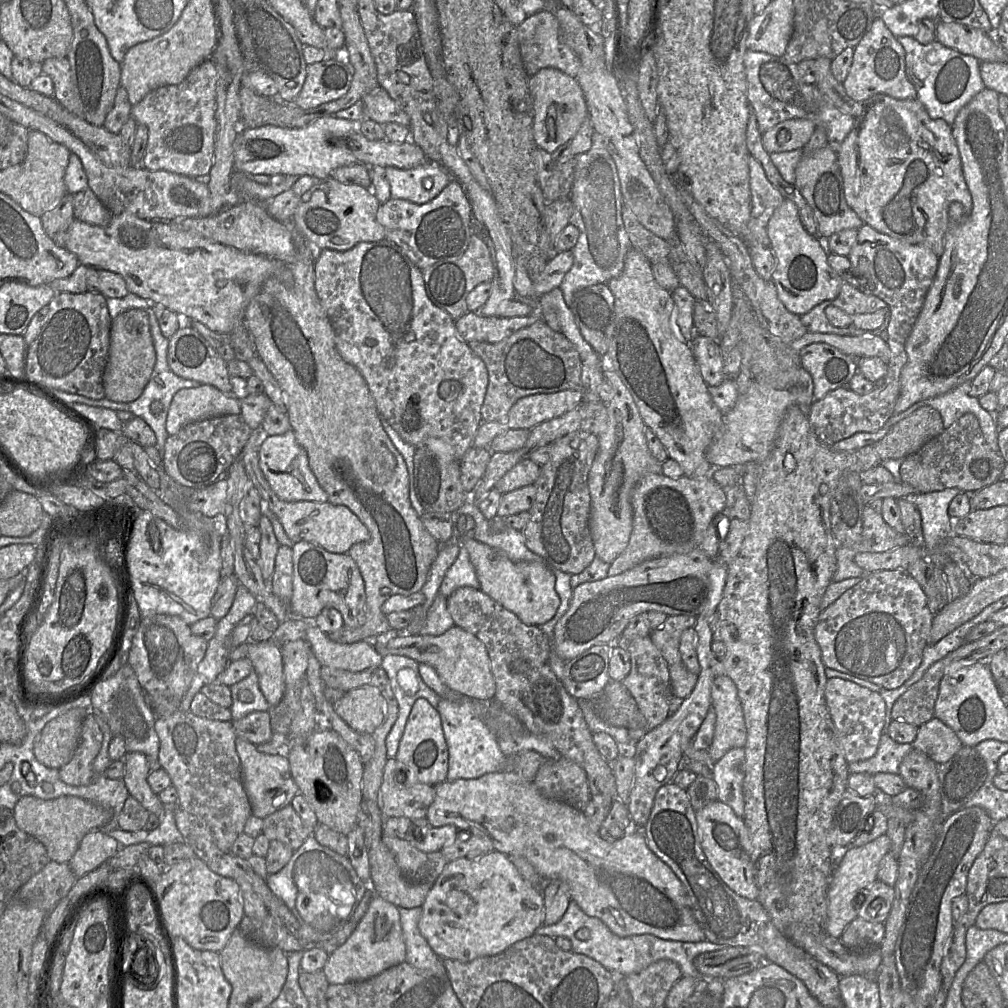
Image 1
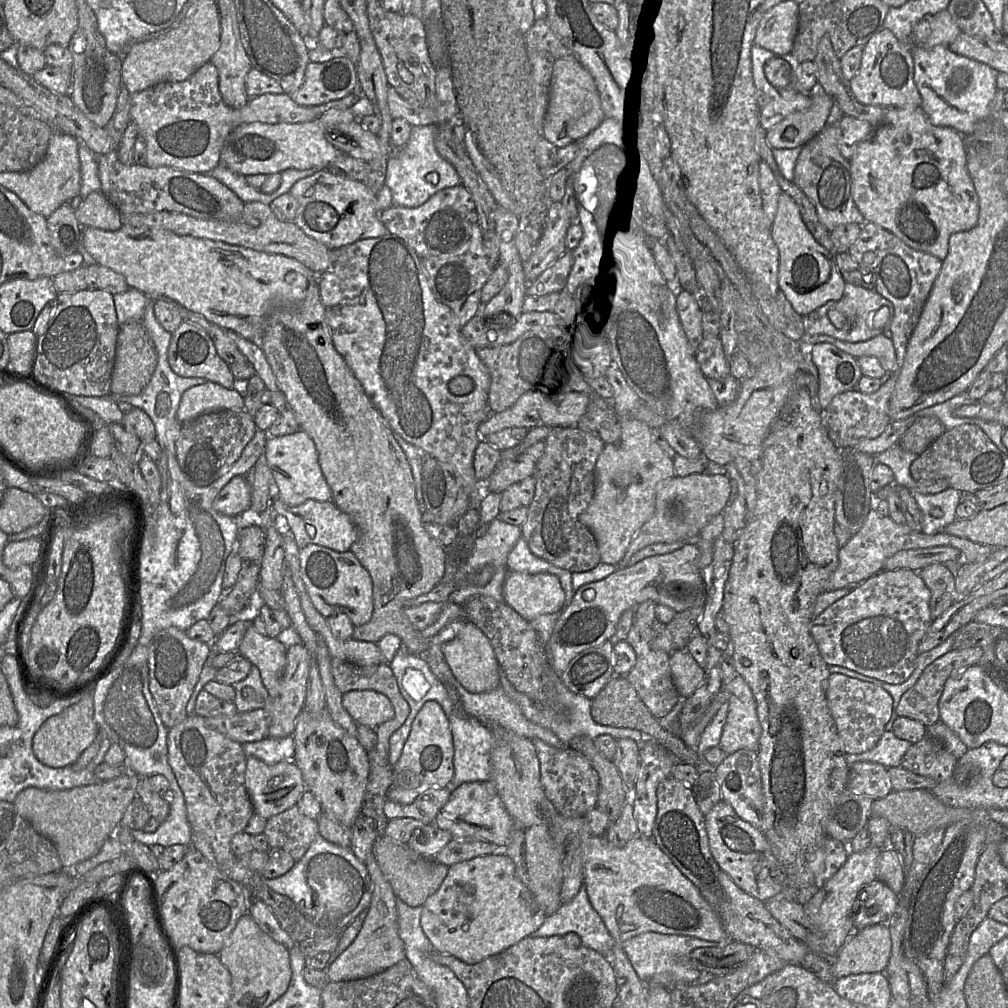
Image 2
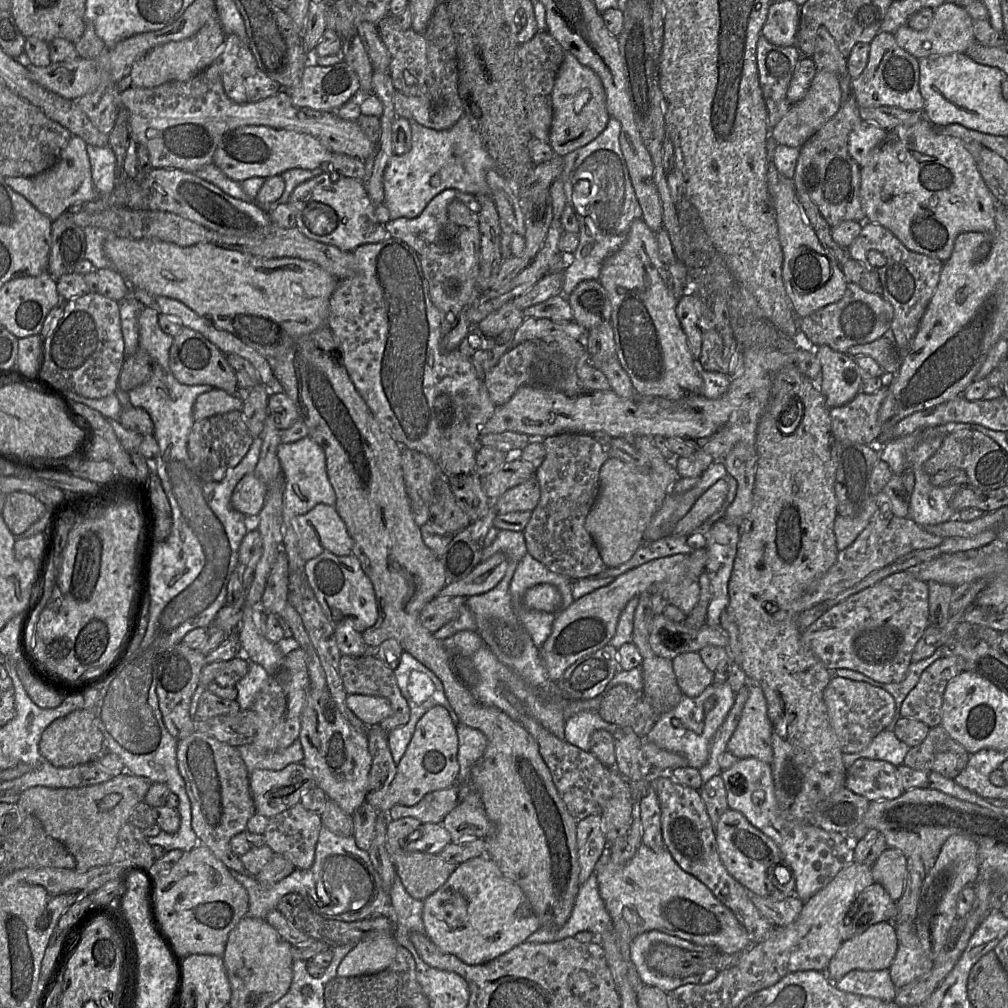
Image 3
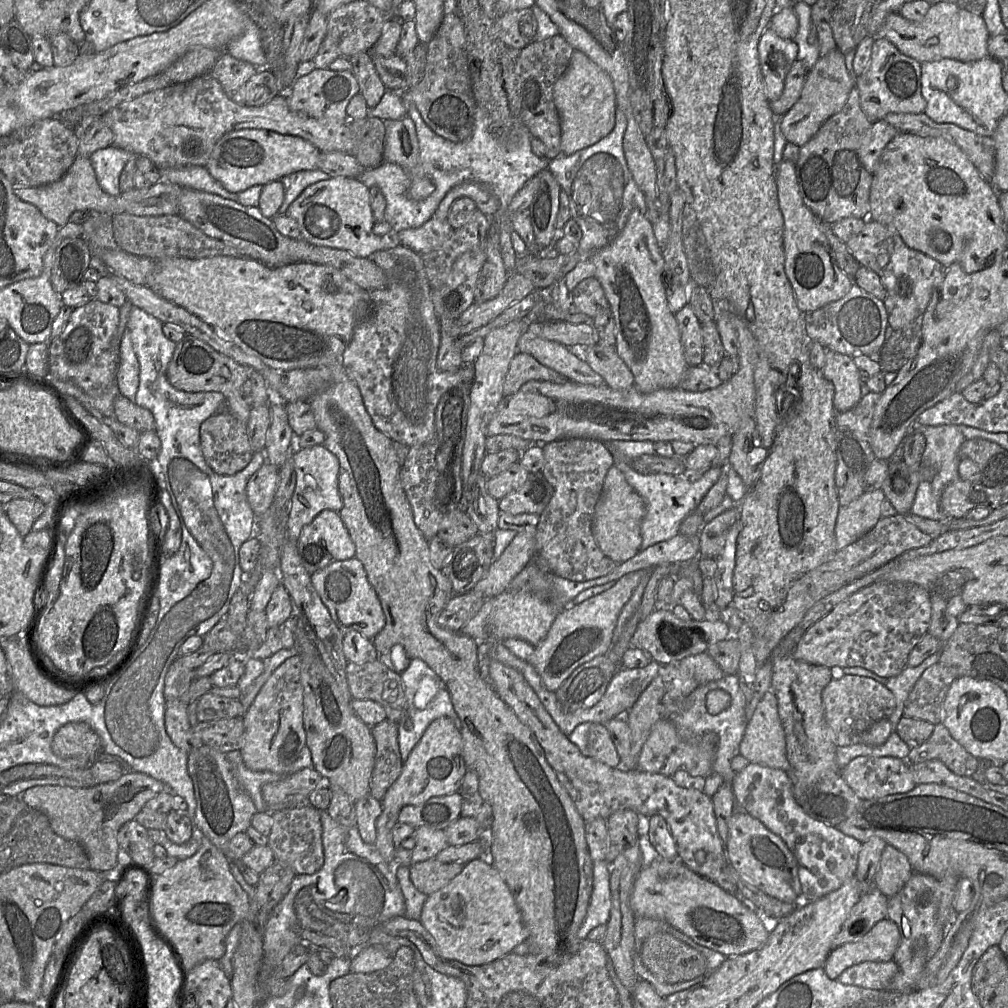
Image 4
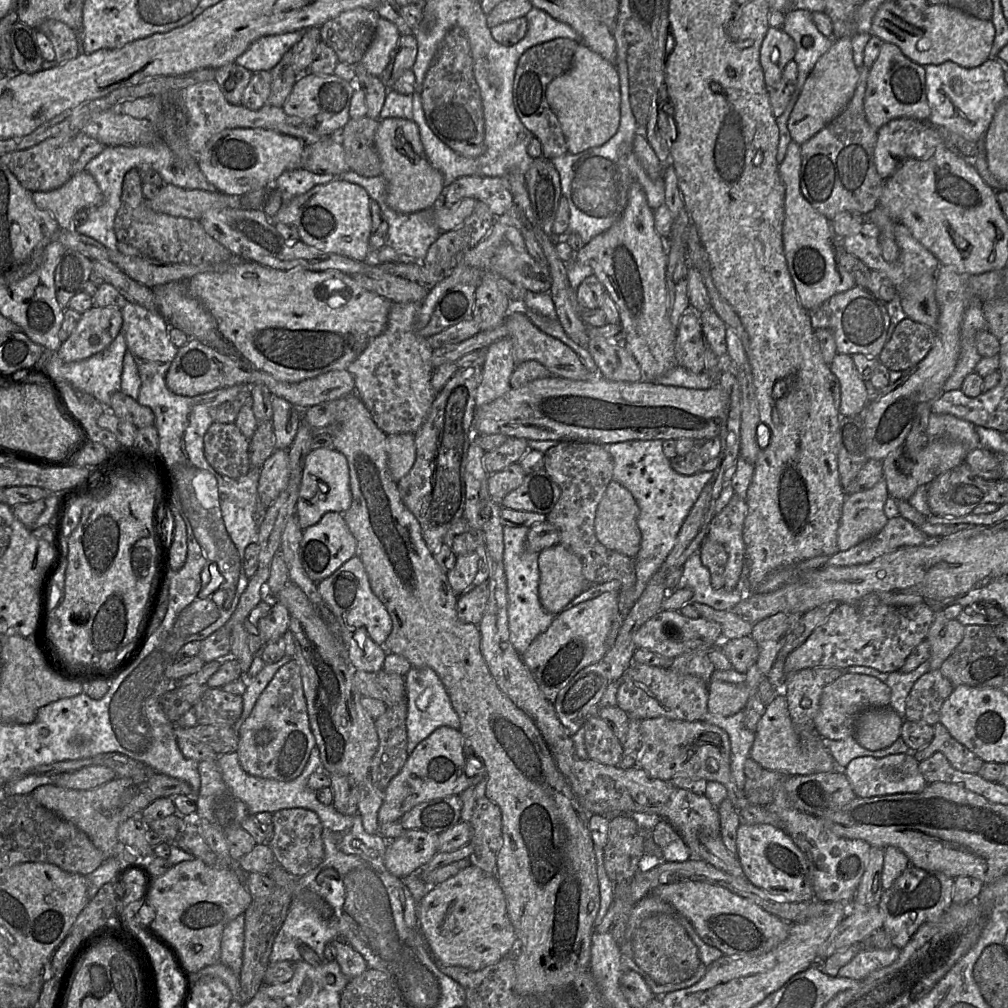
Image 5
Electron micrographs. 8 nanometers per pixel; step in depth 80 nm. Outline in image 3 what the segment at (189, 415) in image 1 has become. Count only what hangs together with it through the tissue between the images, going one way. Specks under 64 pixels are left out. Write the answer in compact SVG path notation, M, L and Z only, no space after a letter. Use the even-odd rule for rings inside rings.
M213 388L200 394L193 405L193 419L202 420L217 414L235 410L242 411L244 401L238 395L230 395L222 389Z

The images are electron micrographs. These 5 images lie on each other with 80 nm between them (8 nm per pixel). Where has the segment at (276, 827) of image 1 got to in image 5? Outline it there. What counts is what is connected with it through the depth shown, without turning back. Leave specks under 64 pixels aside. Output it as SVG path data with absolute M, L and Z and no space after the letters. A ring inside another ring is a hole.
M303 808L279 810L272 815L273 837L269 846L276 862L289 873L300 877L318 867L324 859L322 824L318 815Z

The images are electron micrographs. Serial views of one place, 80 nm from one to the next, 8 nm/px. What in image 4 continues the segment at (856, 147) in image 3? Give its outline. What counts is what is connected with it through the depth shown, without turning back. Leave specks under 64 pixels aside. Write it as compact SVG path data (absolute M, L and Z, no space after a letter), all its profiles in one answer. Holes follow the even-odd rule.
M884 120L872 123L860 148L861 160L869 173L873 174L876 171L885 147L898 133L899 130Z

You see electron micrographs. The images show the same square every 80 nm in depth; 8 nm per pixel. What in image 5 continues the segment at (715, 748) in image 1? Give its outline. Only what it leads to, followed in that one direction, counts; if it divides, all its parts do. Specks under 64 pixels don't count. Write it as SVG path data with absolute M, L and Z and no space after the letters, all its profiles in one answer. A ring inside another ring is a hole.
M779 694L766 706L755 731L750 758L763 769L783 775L810 775L837 770L835 761L815 727L795 728L789 714L786 697Z

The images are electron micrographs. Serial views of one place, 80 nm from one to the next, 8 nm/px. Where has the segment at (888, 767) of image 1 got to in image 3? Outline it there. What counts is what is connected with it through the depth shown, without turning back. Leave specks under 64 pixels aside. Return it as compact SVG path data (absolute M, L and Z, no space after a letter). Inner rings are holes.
M885 729L865 749L857 753L843 753L842 759L846 769L860 758L883 760L898 767L903 764L909 749L910 747L899 740L893 731Z

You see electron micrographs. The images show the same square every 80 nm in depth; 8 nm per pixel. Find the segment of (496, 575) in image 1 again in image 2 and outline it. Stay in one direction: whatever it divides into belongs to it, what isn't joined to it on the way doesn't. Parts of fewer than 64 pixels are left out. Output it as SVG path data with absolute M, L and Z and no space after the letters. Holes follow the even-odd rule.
M507 569L503 600L525 620L530 622L540 615L559 611L564 599L564 591L555 575Z

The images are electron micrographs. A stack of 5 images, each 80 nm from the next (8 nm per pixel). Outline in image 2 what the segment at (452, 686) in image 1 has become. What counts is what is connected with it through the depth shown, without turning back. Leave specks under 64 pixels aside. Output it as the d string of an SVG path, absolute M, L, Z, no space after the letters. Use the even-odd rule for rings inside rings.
M466 621L456 637L442 646L442 652L453 676L468 692L484 693L498 687L501 669L493 647L486 635L473 623Z

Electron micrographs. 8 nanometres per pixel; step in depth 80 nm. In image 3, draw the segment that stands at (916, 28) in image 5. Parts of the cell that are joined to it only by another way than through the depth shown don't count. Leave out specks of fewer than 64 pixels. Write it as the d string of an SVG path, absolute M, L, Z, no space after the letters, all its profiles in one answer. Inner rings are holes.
M945 2L933 10L933 18L927 29L916 31L908 25L900 27L894 33L897 44L917 59L926 58L931 55L966 53L976 43L970 15L964 8L950 2Z

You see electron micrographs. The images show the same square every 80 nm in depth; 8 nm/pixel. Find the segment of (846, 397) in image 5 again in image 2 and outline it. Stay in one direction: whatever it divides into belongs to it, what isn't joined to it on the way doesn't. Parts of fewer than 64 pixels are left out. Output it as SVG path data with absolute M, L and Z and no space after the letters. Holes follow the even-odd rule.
M817 343L806 349L818 369L819 387L814 397L818 409L825 409L836 395L856 390L863 376L856 358L830 343Z

